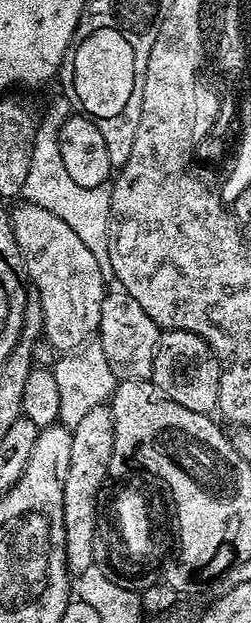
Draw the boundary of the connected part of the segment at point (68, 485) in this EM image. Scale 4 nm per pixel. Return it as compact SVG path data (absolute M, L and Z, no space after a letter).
M105 405L88 410L72 433L71 466L67 469L67 481L63 481L63 529L65 564L70 572L78 573L95 563L93 538L97 535L97 494L101 491L101 482L106 482L115 443L112 410Z

